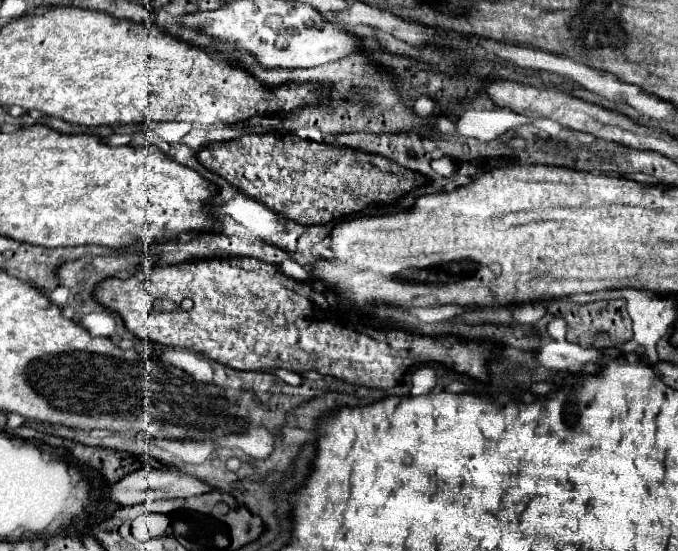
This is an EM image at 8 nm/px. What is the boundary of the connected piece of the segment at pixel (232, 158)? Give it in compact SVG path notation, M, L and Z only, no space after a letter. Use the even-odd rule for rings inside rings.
M242 135L226 143L206 145L198 159L212 173L240 187L246 197L262 201L272 211L300 225L326 225L332 219L360 213L370 205L378 205L380 199L382 205L392 205L410 193L410 189L428 183L424 175L410 171L382 155L362 153L342 145L306 141L298 135ZM332 161L336 161L336 187Z

